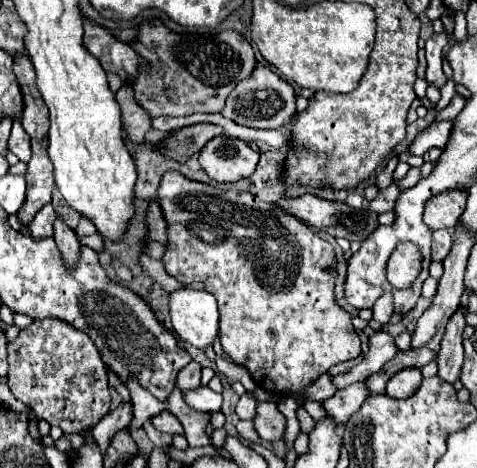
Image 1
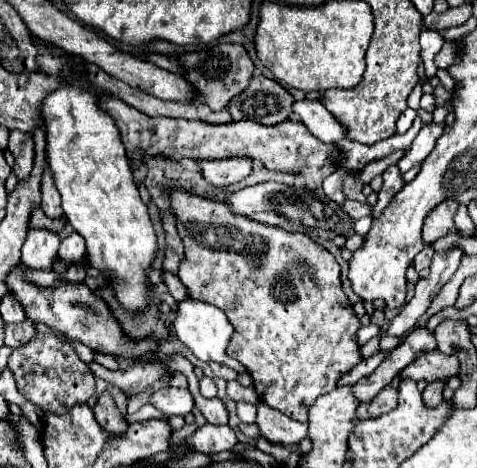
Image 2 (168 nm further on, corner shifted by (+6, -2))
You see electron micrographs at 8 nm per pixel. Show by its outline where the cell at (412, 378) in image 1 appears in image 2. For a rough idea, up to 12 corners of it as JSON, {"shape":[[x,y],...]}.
{"shape":[[386,386],[368,406],[370,416],[394,410],[398,388]]}

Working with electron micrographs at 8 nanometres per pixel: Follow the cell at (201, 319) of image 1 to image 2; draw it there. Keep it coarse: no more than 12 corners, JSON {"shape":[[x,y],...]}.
{"shape":[[178,302],[174,330],[198,360],[246,372],[226,354],[226,314],[208,302]]}

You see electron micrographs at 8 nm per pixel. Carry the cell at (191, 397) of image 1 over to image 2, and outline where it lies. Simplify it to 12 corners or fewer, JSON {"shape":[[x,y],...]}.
{"shape":[[158,388],[152,404],[168,416],[192,414],[188,388]]}

